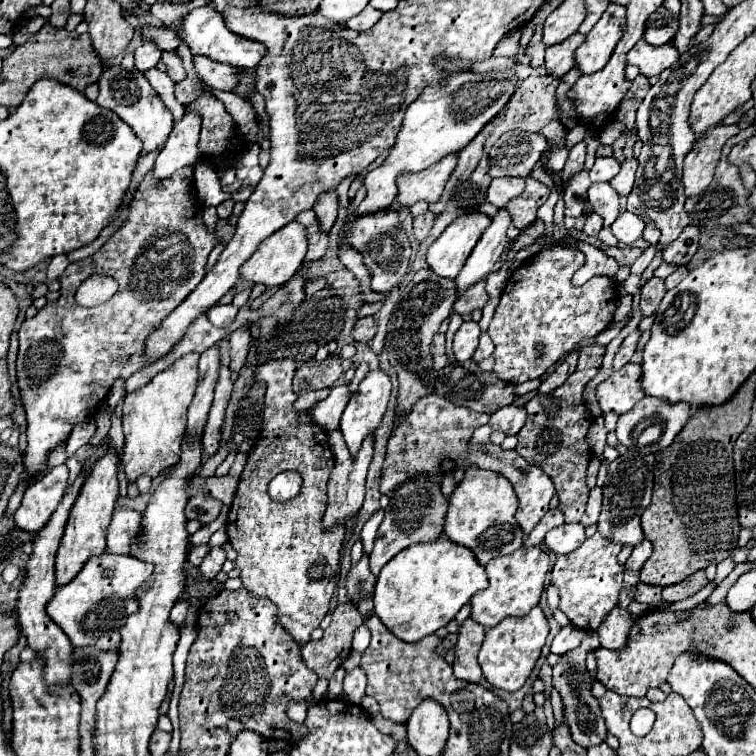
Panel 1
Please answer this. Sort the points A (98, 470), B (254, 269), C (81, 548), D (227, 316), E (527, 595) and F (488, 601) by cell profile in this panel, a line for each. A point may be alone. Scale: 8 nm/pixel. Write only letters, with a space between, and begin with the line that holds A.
A C
B
D
E F

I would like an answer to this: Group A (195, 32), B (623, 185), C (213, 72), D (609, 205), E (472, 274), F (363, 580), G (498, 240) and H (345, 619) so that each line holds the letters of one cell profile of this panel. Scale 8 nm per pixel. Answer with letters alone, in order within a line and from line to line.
A
B
C
D
E G
F
H

